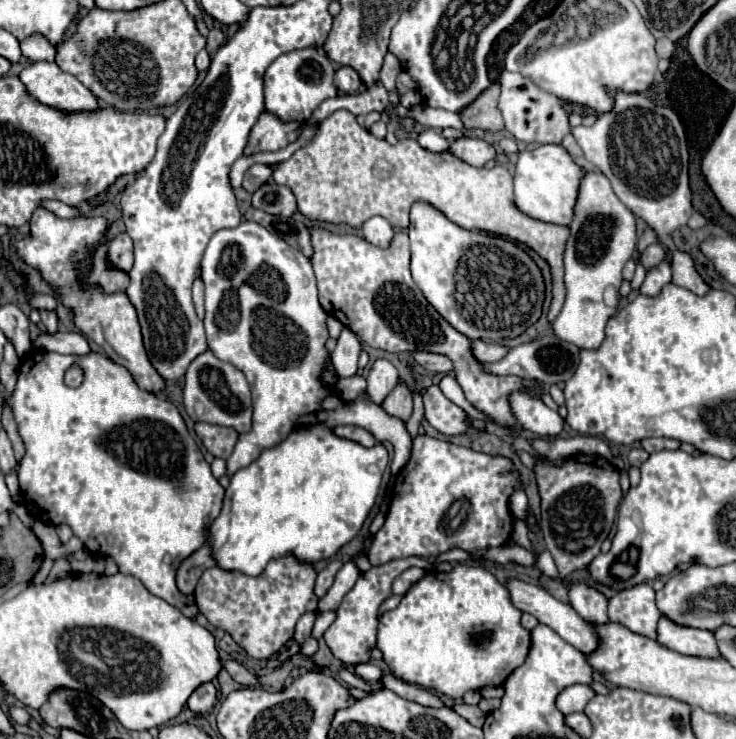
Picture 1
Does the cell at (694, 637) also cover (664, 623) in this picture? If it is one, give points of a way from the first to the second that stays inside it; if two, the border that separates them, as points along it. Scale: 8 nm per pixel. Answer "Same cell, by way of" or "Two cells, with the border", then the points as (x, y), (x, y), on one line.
Same cell, by way of (676, 635)

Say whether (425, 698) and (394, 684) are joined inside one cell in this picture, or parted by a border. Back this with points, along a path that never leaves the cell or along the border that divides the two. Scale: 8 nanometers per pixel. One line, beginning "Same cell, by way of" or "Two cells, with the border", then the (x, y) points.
Same cell, by way of (410, 690)

